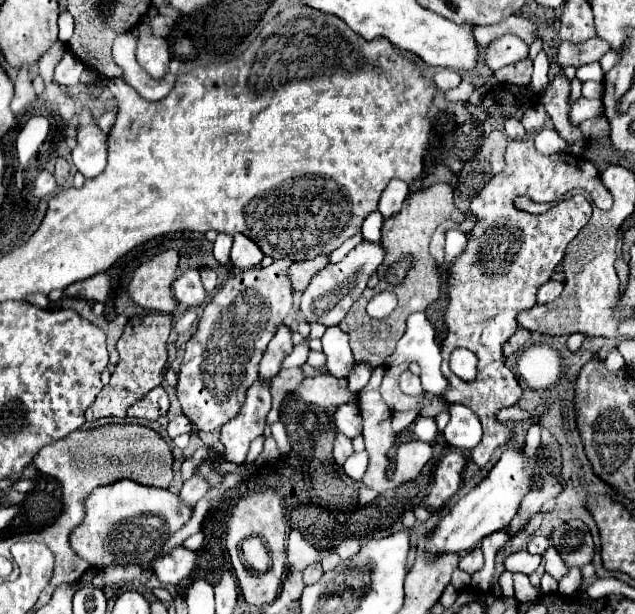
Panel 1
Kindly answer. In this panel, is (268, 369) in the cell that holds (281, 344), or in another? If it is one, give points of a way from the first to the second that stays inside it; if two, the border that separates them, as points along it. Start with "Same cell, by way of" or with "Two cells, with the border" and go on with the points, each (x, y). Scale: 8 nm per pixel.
Same cell, by way of (278, 355)

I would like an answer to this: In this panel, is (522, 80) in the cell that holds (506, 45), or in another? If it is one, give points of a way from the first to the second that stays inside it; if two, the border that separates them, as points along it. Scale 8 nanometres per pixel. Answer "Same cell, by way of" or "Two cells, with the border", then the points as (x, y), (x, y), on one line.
Two cells, with the border (494, 71), (501, 71), (503, 68), (516, 64), (517, 62), (521, 62), (521, 60), (524, 60), (526, 59), (526, 57), (528, 57)

